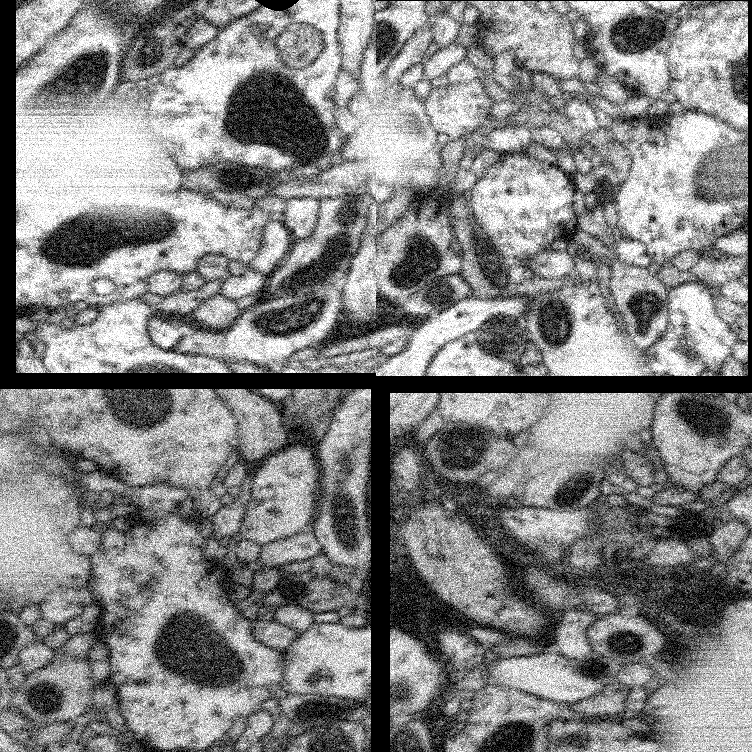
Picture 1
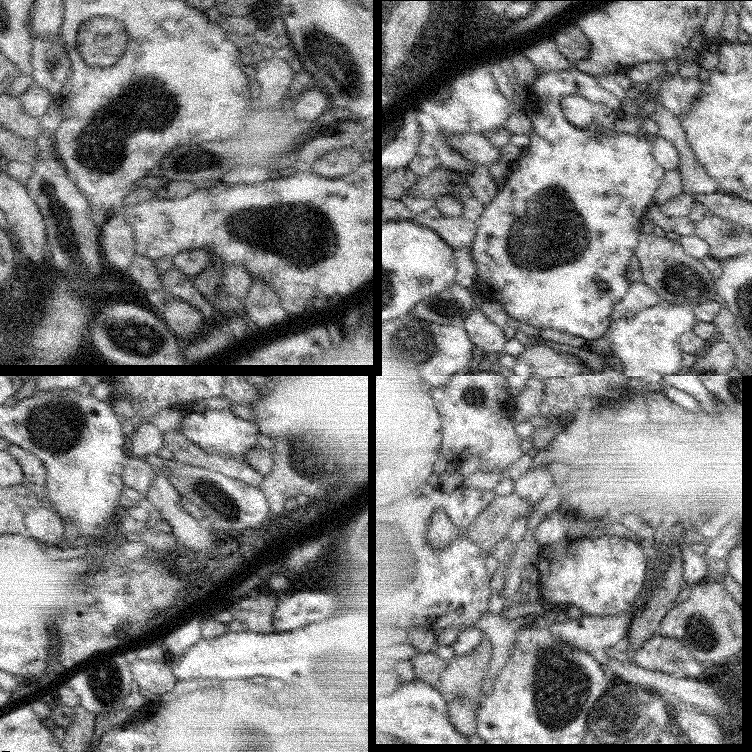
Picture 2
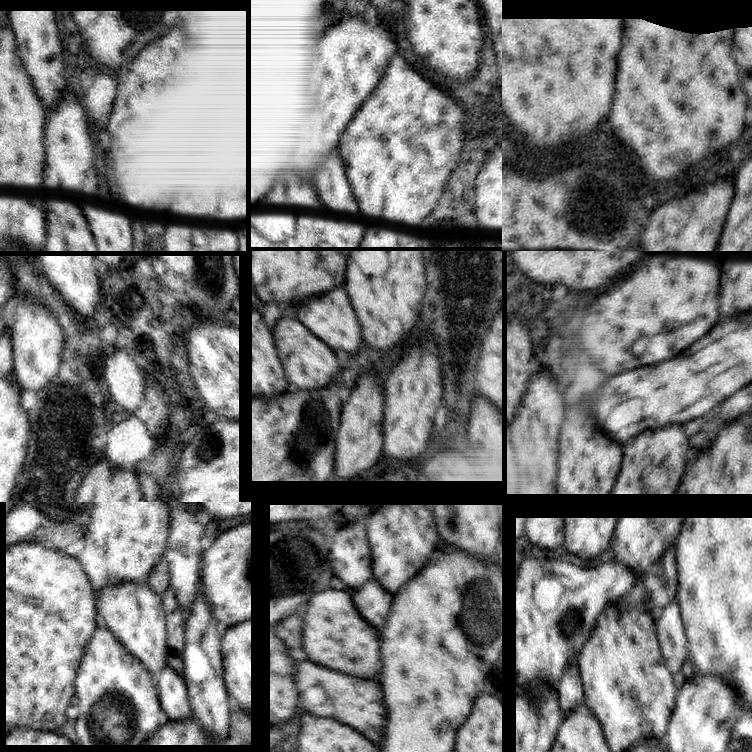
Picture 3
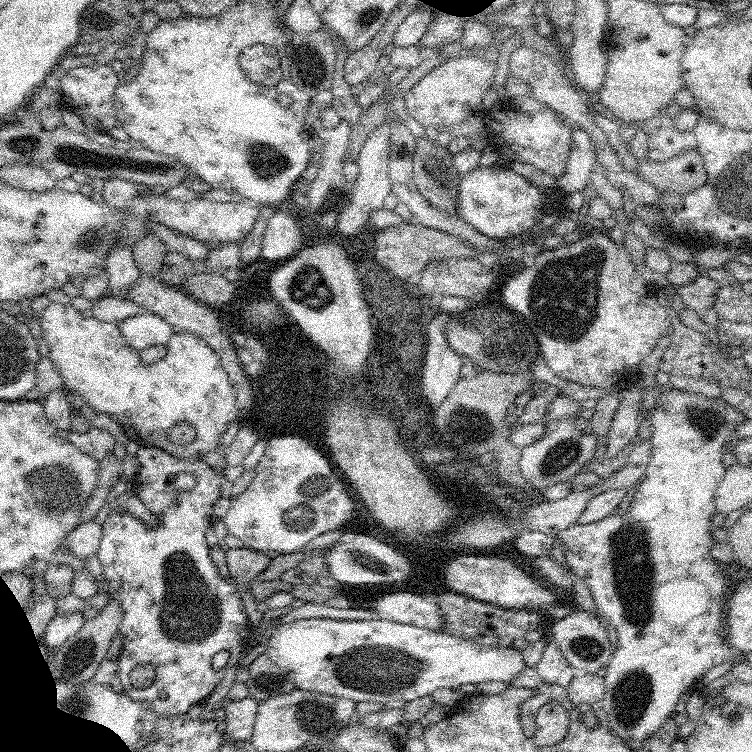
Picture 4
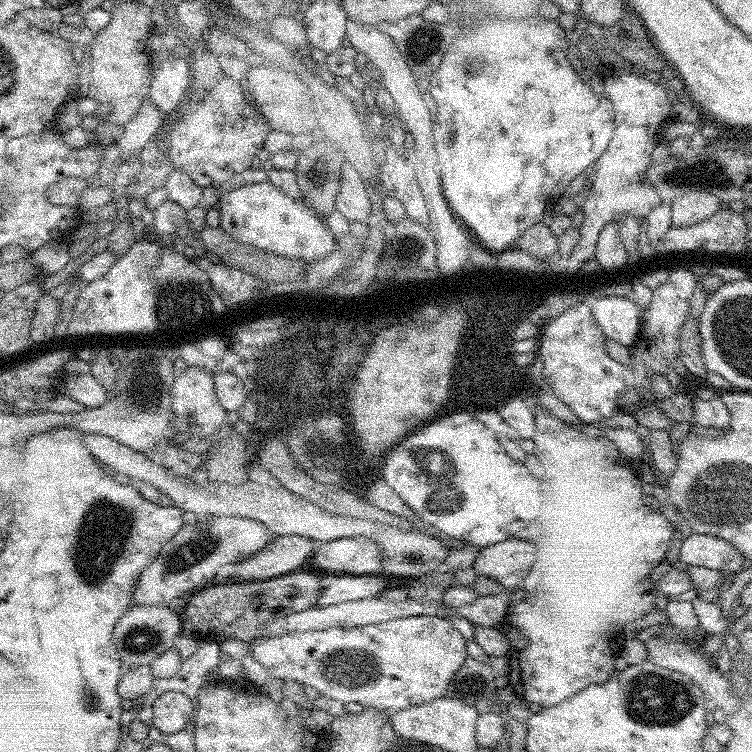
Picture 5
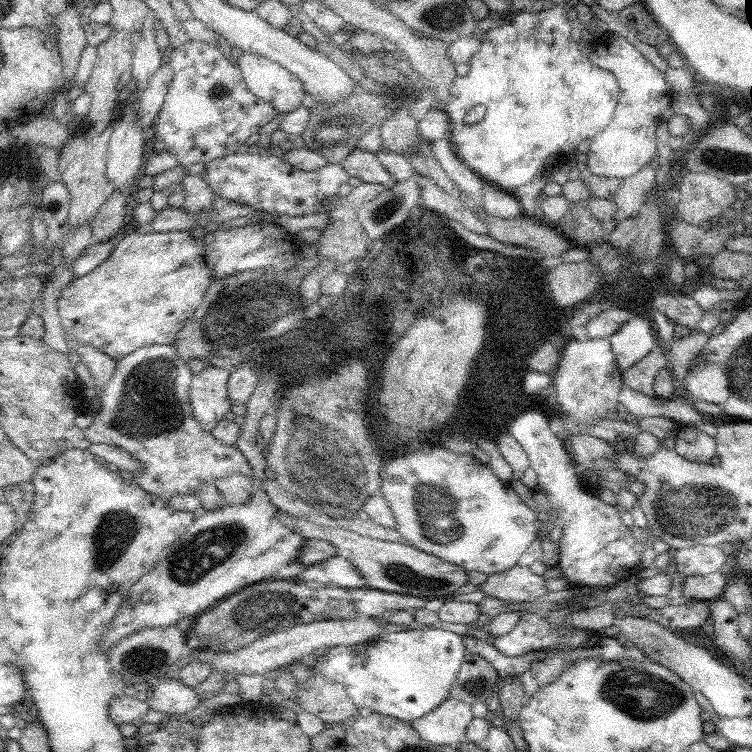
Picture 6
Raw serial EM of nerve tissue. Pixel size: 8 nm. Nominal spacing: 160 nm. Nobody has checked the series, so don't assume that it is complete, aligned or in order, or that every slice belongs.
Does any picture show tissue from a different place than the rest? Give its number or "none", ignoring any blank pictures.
3

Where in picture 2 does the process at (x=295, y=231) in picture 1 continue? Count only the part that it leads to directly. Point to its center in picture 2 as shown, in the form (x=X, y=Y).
(x=180, y=82)

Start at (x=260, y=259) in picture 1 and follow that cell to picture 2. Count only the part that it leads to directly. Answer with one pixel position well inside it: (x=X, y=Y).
(x=119, y=246)

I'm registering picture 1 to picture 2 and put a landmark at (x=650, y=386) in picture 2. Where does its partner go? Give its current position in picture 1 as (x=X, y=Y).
(x=470, y=20)

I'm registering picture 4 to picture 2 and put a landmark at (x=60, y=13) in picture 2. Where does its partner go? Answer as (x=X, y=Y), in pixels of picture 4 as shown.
(x=300, y=35)

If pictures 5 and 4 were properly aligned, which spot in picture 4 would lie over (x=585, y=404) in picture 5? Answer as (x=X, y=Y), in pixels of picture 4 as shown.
(x=182, y=417)

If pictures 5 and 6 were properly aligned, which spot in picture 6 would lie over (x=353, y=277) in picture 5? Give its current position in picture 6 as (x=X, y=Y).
(x=356, y=223)

